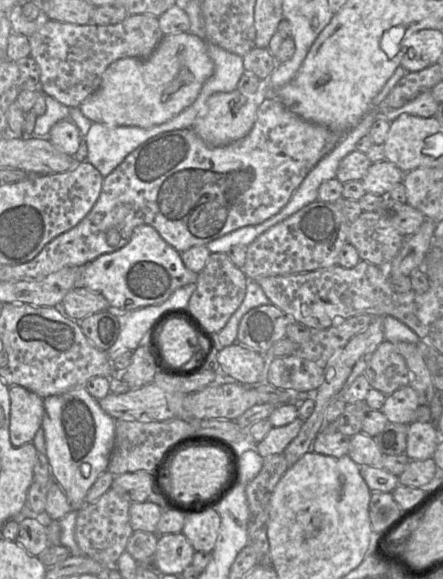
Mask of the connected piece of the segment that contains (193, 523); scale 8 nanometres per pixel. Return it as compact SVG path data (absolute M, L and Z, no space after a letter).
M215 509L201 513L186 514L181 533L192 544L195 551L211 552L218 536L221 518Z

